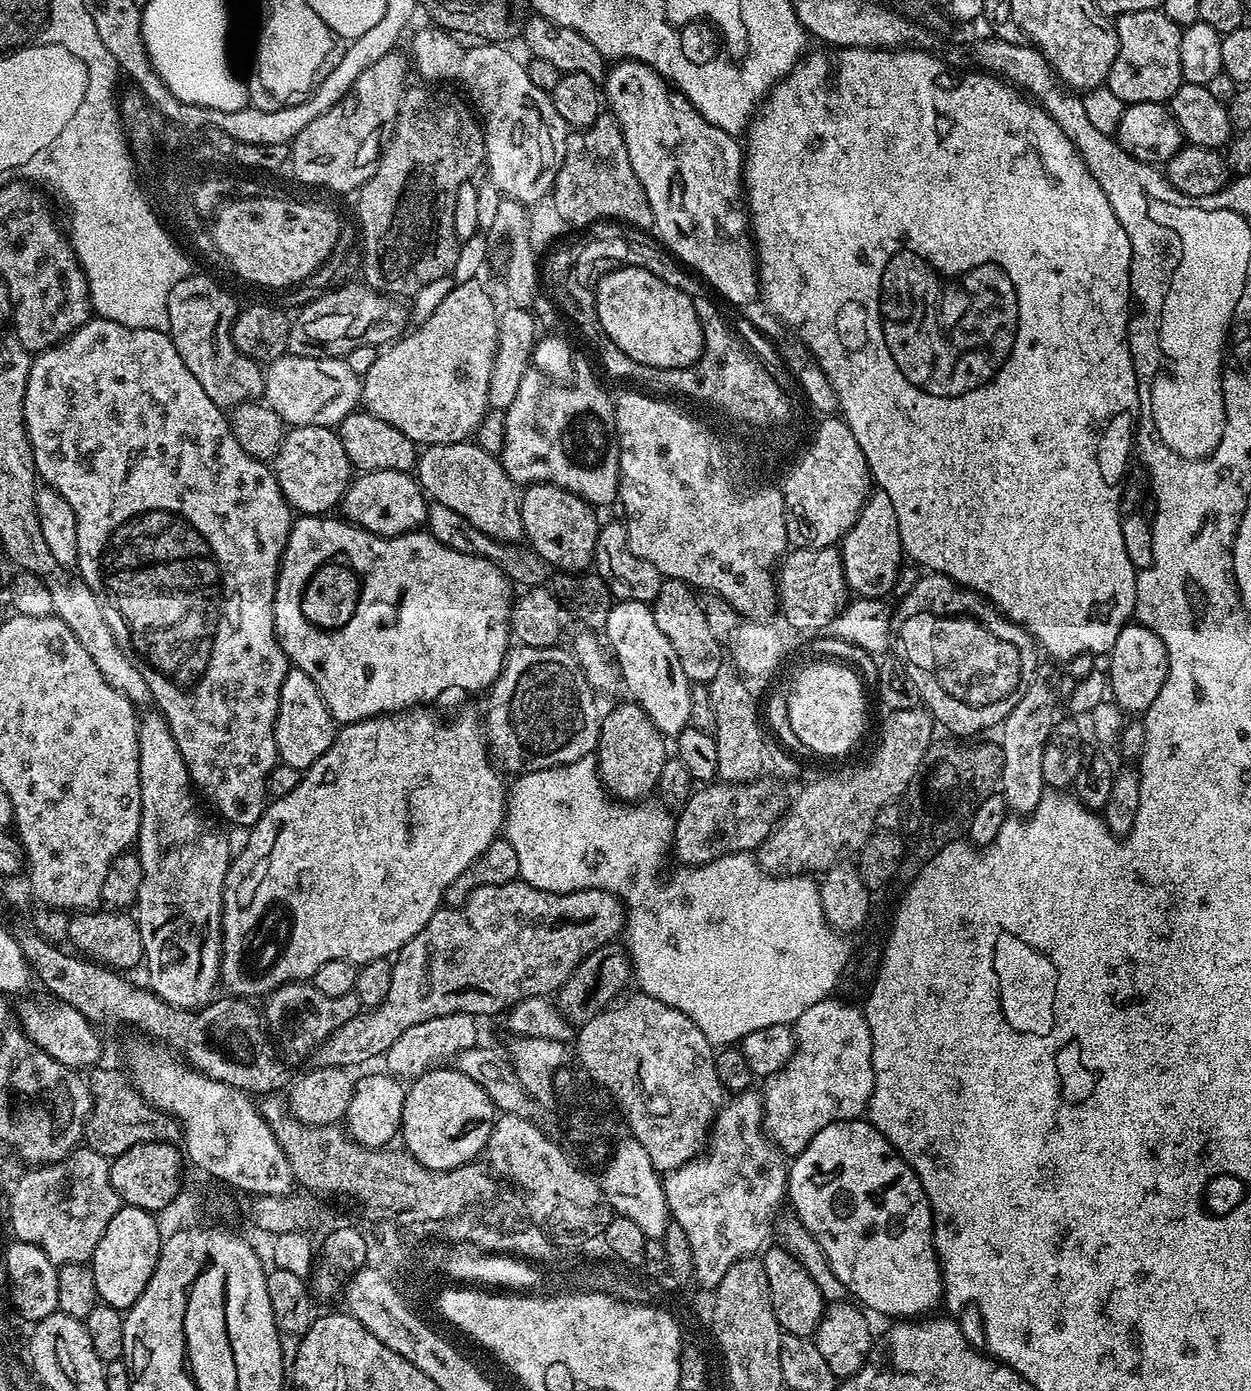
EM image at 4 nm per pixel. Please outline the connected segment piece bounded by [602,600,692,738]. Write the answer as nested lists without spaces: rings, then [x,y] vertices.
[[[621,600],[613,603],[610,618],[606,618],[606,626],[602,630],[606,637],[607,647],[620,668],[623,687],[633,701],[658,726],[665,738],[674,738],[690,724],[690,694],[692,689],[686,674],[682,674],[682,666],[678,663],[678,654],[674,654],[674,646],[670,646],[670,638],[658,630],[658,622],[654,622],[654,614],[649,605],[642,602]]]

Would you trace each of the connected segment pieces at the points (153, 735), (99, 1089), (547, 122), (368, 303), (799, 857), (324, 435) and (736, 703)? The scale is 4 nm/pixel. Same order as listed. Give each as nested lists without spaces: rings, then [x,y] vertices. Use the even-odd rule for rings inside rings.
[[[148,711],[152,712],[139,717],[136,729],[142,798],[138,837],[142,886],[138,890],[134,915],[142,934],[142,964],[145,969],[148,967],[147,987],[158,999],[176,1008],[200,1010],[217,995],[216,988],[220,984],[220,923],[224,879],[230,863],[228,837],[200,813],[194,785],[186,770],[186,762],[182,762],[182,750],[178,750],[178,742],[174,742],[174,734],[159,711]]]
[[[93,1067],[86,1076],[92,1092],[92,1113],[84,1127],[83,1143],[87,1147],[103,1156],[115,1158],[139,1144],[170,1144],[181,1139],[179,1120],[154,1107],[136,1089],[127,1071],[102,1067]]]
[[[476,42],[473,48],[468,48],[460,56],[460,80],[464,83],[464,88],[468,91],[467,99],[470,101],[471,107],[478,113],[479,119],[482,121],[484,129],[484,150],[486,153],[486,165],[488,167],[488,175],[490,182],[497,187],[500,193],[503,193],[509,200],[517,200],[519,204],[525,206],[533,206],[539,200],[547,201],[549,199],[552,184],[556,181],[556,171],[562,166],[562,158],[566,154],[566,142],[568,141],[569,127],[568,123],[562,118],[562,114],[558,114],[558,110],[554,110],[554,102],[551,95],[542,90],[538,90],[538,86],[534,86],[534,82],[530,82],[530,74],[527,67],[523,63],[519,64],[510,53],[507,47],[501,46],[496,42]]]
[[[363,282],[348,284],[345,288],[335,288],[317,295],[295,313],[294,319],[288,325],[288,352],[291,355],[306,358],[322,358],[323,356],[344,358],[350,350],[354,350],[354,346],[363,344],[387,346],[405,335],[410,324],[410,312],[405,305],[404,308],[400,305],[403,303],[399,299],[383,292],[376,292]]]
[[[917,706],[910,710],[889,711],[884,725],[880,728],[880,745],[876,748],[876,757],[865,768],[852,772],[849,776],[828,776],[818,779],[813,784],[804,784],[797,794],[796,801],[783,813],[782,819],[773,828],[771,834],[760,843],[758,859],[761,868],[772,876],[794,876],[807,873],[808,868],[827,870],[837,863],[839,852],[847,848],[859,850],[877,831],[875,819],[878,810],[887,804],[899,801],[908,791],[910,782],[926,754],[926,750],[934,742],[932,728],[934,721],[931,712]]]
[[[292,426],[284,433],[284,441],[278,450],[274,461],[276,481],[282,490],[284,499],[297,513],[306,516],[319,516],[333,511],[332,507],[339,505],[344,499],[344,492],[348,489],[350,481],[354,476],[354,469],[346,450],[342,446],[339,435],[332,428],[322,426]]]
[[[722,670],[712,679],[708,686],[710,706],[714,706],[714,735],[718,746],[717,777],[725,784],[748,784],[751,780],[761,779],[763,768],[766,768],[766,736],[760,729],[762,712],[756,709],[756,700],[752,692],[743,684],[735,671]]]

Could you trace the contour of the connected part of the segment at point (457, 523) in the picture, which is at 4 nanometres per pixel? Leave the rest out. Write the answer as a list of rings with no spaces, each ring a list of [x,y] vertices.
[[[435,502],[428,505],[428,519],[426,530],[438,542],[458,550],[462,554],[471,556],[484,556],[492,564],[496,564],[502,569],[504,575],[508,577],[513,585],[523,586],[525,589],[538,588],[547,585],[550,580],[550,565],[548,565],[531,546],[517,546],[514,544],[503,544],[501,540],[490,538],[478,530],[478,526],[471,524],[462,514],[450,510],[450,506],[442,506]]]

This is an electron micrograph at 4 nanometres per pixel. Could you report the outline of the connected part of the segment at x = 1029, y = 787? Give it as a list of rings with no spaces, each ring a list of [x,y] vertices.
[[[1044,674],[1037,675],[1026,690],[1022,702],[1018,702],[1014,710],[1010,710],[1010,714],[998,728],[999,759],[1002,761],[999,765],[999,787],[1009,809],[1016,814],[1035,812],[1046,791],[1042,778],[1042,754],[1050,738],[1050,730],[1054,730],[1054,726],[1058,726],[1062,718],[1062,697],[1058,690],[1050,690],[1052,683]]]

